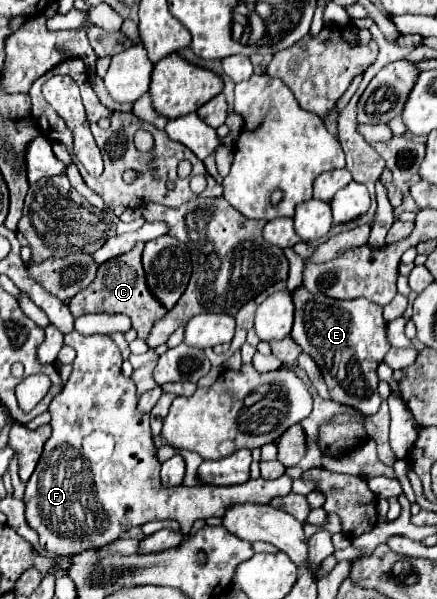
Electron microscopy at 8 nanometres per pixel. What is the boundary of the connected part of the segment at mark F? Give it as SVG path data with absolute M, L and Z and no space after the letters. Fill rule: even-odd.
M70 331L68 335L64 335L64 345L70 345L76 349L76 359L74 359L74 371L70 375L70 381L66 383L66 387L52 399L50 403L50 415L52 415L52 437L46 441L44 445L44 451L42 451L42 457L40 457L40 463L36 465L36 471L32 473L28 485L26 485L26 493L24 493L24 501L26 501L26 519L28 519L28 525L40 535L40 545L56 555L74 555L74 553L80 553L80 551L86 551L86 549L100 549L112 541L116 541L124 531L132 529L132 527L138 527L138 525L144 525L148 521L154 521L154 519L176 519L180 523L180 531L184 535L188 535L192 523L196 519L208 519L208 517L222 517L226 513L226 509L234 503L270 503L274 497L284 497L290 493L290 487L292 487L292 479L284 473L282 477L278 479L272 479L272 481L266 481L266 479L250 479L242 485L230 485L230 487L216 487L216 485L202 485L202 487L174 487L174 489L166 489L162 487L160 483L160 461L154 457L156 453L156 447L154 447L154 441L152 441L152 431L150 431L150 415L148 413L140 413L136 409L138 405L138 397L136 397L136 385L130 377L124 377L122 371L120 371L120 365L122 365L122 355L116 347L116 343L108 337L108 335L90 335L90 337L84 337L80 335L78 331Z

